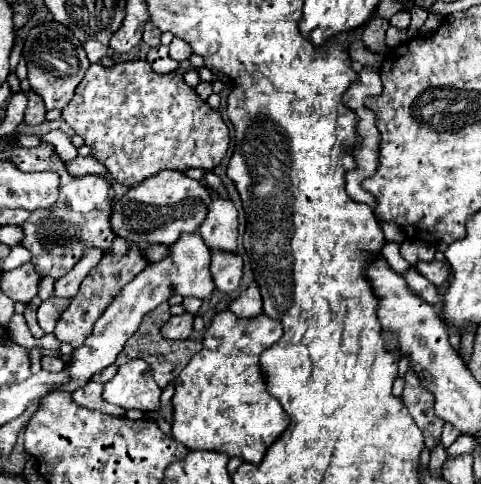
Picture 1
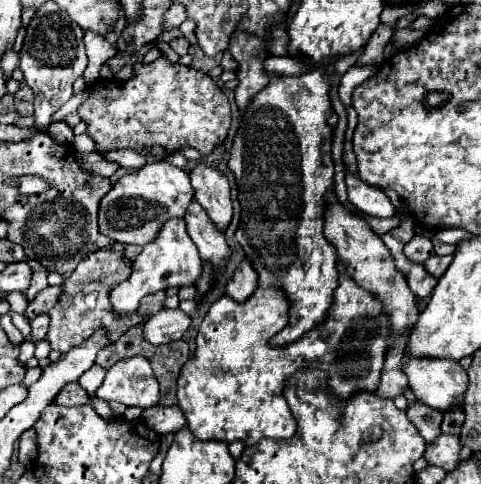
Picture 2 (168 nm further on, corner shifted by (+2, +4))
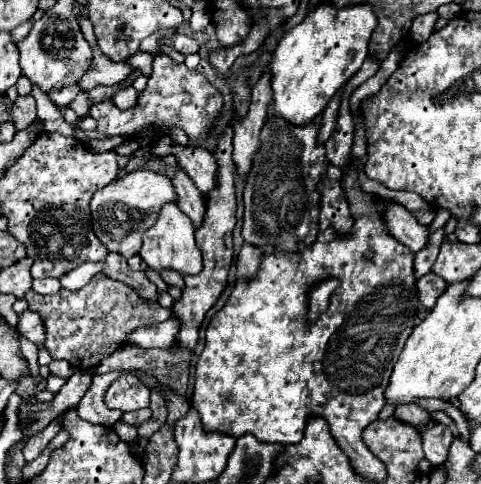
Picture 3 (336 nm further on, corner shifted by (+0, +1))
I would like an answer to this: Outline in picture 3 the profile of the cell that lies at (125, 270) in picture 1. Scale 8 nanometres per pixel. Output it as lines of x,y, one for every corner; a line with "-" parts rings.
104,273
94,275
82,289
68,291
62,289
54,295
38,295
36,291
26,293
26,301
30,309
42,315
46,327
46,349
52,359
66,359
74,369
90,371
100,363
100,359
108,357
112,351
122,347
128,335
146,325
156,325
172,317
172,311
156,305
144,303
138,299
138,293
124,285
122,281
110,279

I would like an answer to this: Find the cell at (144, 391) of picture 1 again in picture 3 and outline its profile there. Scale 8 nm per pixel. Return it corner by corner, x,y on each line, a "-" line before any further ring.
122,373
108,387
104,401
110,409
136,411
150,405
150,389
136,373

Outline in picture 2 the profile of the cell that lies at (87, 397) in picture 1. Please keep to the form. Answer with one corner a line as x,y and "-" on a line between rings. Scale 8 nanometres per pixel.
74,382
74,384
66,384
66,388
62,388
62,392
58,392
54,402
62,404
62,406
80,406
80,404
90,402
90,396
86,394
86,390
82,390
82,386
78,382

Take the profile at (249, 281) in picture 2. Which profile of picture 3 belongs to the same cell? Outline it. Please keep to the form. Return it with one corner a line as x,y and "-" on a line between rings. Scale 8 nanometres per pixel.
244,243
240,255
238,255
238,265
236,265
236,277
240,279
252,279
262,265
262,251
256,251
256,247

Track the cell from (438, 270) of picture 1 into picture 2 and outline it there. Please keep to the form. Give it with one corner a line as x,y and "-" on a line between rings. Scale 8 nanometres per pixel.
432,256
432,258
428,258
428,260
424,262
424,268
426,268
434,278
440,278
440,276
446,272
446,268
450,266
450,260
452,260
452,256

